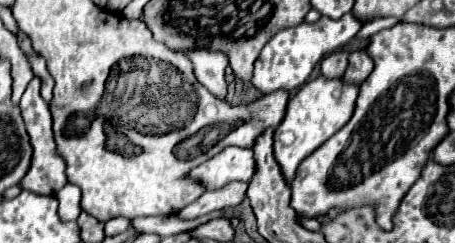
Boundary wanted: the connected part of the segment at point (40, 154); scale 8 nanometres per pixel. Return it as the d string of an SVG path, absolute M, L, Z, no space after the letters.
M35 76L29 82L29 86L21 98L21 112L23 112L23 120L27 124L27 134L31 138L31 146L33 146L33 162L31 162L27 176L21 180L21 186L23 186L23 190L53 196L67 184L65 162L61 160L61 156L57 156L57 146L53 140L53 130L51 130L51 112L49 112L47 102L39 96L39 86L41 86L41 80Z

